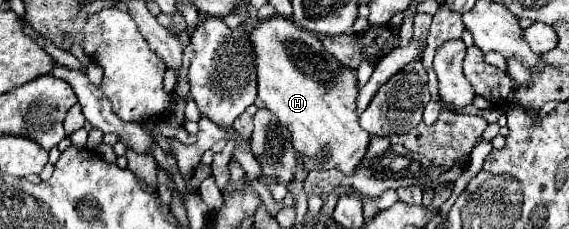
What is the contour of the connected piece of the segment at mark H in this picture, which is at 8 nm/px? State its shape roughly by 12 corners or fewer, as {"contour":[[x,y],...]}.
{"contour":[[285,16],[247,32],[307,170],[351,176],[357,78]]}

